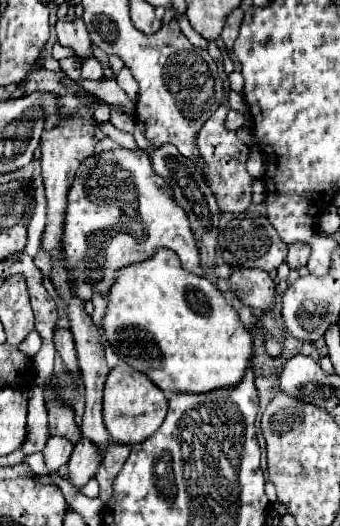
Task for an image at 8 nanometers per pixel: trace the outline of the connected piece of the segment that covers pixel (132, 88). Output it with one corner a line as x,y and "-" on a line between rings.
123,68
117,76
115,76
115,80
117,80
117,84
127,92
127,96
135,102
137,100
137,82
133,80
133,76
131,76
131,72
127,70
127,68

